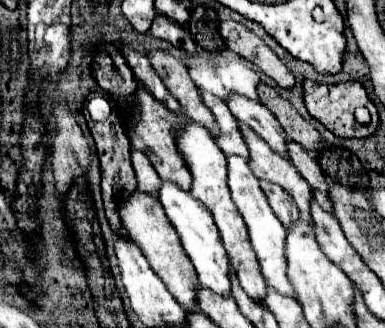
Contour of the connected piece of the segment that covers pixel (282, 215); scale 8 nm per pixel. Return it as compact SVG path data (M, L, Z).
M260 181L260 187L266 193L272 211L284 223L284 227L288 227L290 223L294 223L300 217L296 203L292 201L292 197L288 193L284 193L284 189L280 189L276 183L270 183L270 181Z

